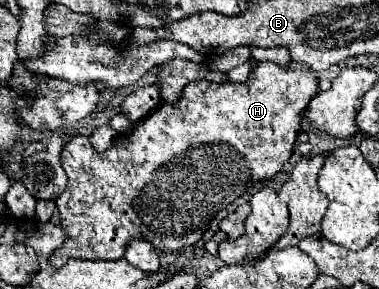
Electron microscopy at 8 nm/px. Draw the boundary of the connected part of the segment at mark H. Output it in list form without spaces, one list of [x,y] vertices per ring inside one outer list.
[[[264,61],[264,63],[258,63],[256,69],[250,73],[248,83],[222,83],[222,85],[218,85],[218,83],[210,83],[210,81],[196,81],[196,85],[188,85],[188,89],[184,89],[184,97],[180,97],[180,105],[158,105],[146,119],[142,119],[138,125],[134,125],[132,131],[120,133],[114,139],[114,145],[104,153],[94,151],[88,137],[84,137],[84,135],[72,137],[60,153],[60,163],[68,175],[68,187],[56,199],[56,205],[58,205],[58,211],[62,217],[62,225],[64,225],[64,229],[68,229],[68,241],[64,241],[64,245],[60,249],[56,249],[56,253],[52,253],[50,263],[54,267],[62,267],[68,259],[122,259],[124,251],[132,239],[150,241],[158,253],[174,253],[178,249],[196,245],[204,237],[204,233],[210,229],[210,223],[216,219],[216,215],[222,209],[226,209],[232,201],[236,201],[254,183],[274,179],[276,173],[280,171],[280,167],[290,159],[294,145],[296,145],[296,135],[298,135],[298,127],[302,121],[302,111],[308,107],[310,99],[320,91],[318,83],[320,83],[318,75],[310,69],[302,69],[302,71],[300,69],[284,69],[284,67],[278,67],[274,63]]]

